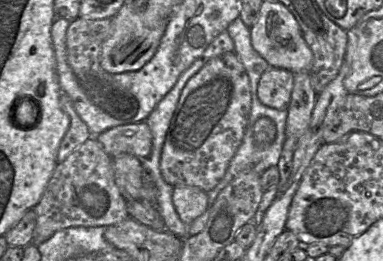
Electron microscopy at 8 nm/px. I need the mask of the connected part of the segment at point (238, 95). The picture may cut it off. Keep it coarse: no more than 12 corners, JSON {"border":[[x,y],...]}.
{"border":[[235,52],[186,83],[160,172],[216,187],[243,140],[249,76]]}

